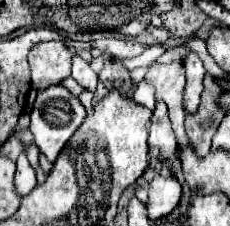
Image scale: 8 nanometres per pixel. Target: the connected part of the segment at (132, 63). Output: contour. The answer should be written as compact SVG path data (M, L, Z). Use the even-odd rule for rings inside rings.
M169 38L163 44L154 44L148 47L141 55L137 57L131 59L123 59L123 64L130 71L142 66L148 66L168 49L180 46L183 44L183 42L184 41L182 39Z

